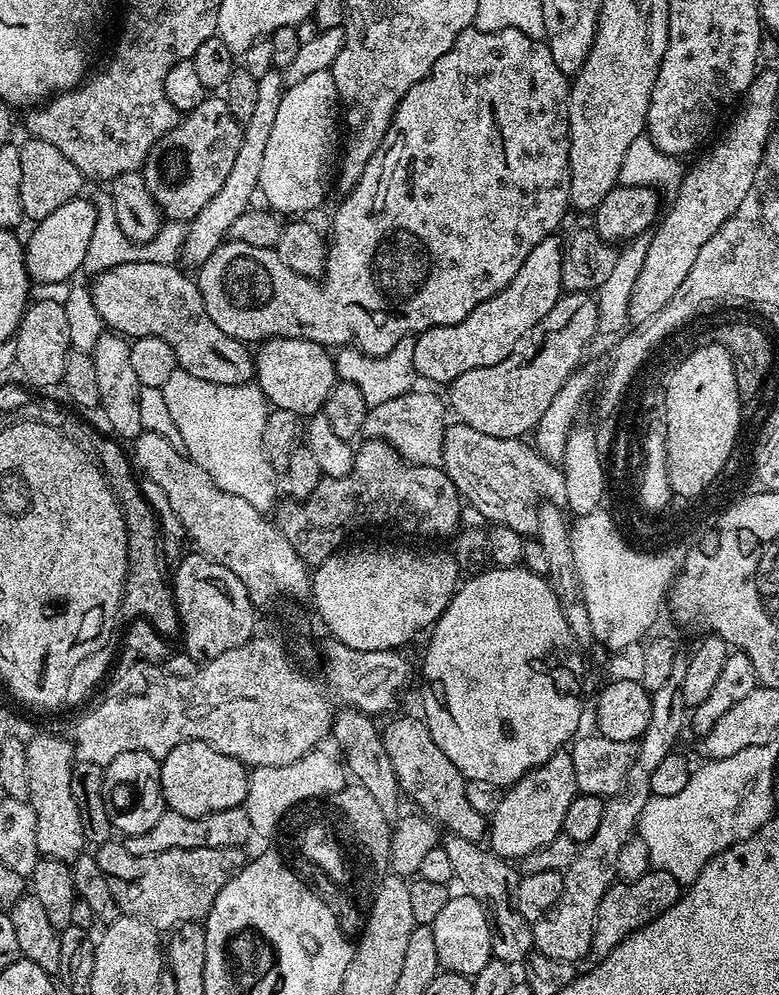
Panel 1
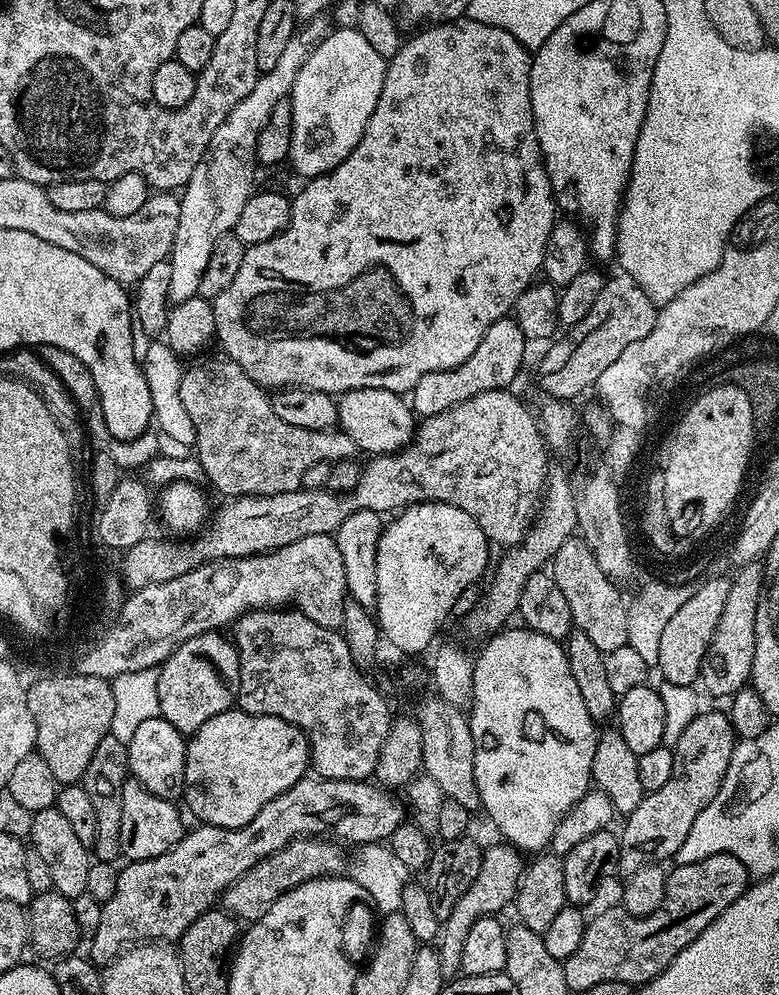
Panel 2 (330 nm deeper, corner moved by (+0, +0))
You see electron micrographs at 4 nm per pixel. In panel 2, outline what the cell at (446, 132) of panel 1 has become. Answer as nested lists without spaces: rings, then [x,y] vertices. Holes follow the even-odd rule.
[[[471,18],[447,20],[445,24],[433,24],[417,32],[420,32],[417,36],[412,36],[409,40],[407,37],[401,43],[398,51],[387,61],[384,81],[382,82],[382,94],[378,94],[378,106],[374,110],[374,114],[370,114],[370,122],[366,122],[366,130],[363,138],[358,142],[358,146],[354,146],[351,154],[333,172],[327,172],[324,176],[313,176],[305,183],[308,185],[292,200],[292,223],[283,228],[274,238],[270,238],[270,242],[258,242],[245,247],[242,266],[239,268],[234,282],[230,282],[230,286],[226,286],[226,290],[222,290],[222,294],[218,294],[216,299],[211,301],[214,322],[216,323],[215,339],[218,344],[220,342],[221,346],[224,347],[221,348],[223,355],[228,356],[234,362],[238,362],[238,366],[242,366],[242,370],[246,370],[248,377],[265,390],[309,388],[329,394],[343,394],[350,390],[377,388],[378,390],[390,390],[401,394],[411,393],[412,387],[416,385],[418,378],[422,378],[422,374],[441,372],[462,366],[462,362],[466,362],[466,358],[470,358],[470,354],[474,354],[478,342],[482,342],[482,338],[486,338],[486,330],[490,330],[490,326],[494,326],[494,322],[505,319],[515,309],[516,299],[534,283],[535,276],[532,275],[535,272],[537,275],[542,269],[546,238],[550,238],[550,230],[556,224],[558,209],[556,200],[552,197],[550,178],[544,169],[544,159],[538,146],[534,114],[530,106],[532,56],[529,49],[524,48],[522,42],[518,42],[518,38],[514,38],[514,34],[510,34],[498,26],[490,26],[486,22],[478,22]]]

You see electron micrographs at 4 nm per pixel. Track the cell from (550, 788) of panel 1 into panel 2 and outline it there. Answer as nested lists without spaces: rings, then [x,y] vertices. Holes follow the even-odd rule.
[[[499,842],[493,848],[485,847],[480,857],[478,878],[470,882],[470,890],[458,898],[454,910],[450,910],[450,918],[446,918],[440,926],[440,935],[434,947],[438,954],[438,962],[442,965],[445,978],[452,978],[460,972],[462,962],[462,946],[466,942],[466,934],[470,934],[470,926],[483,916],[496,916],[504,907],[511,905],[516,898],[516,887],[526,867],[526,860],[517,849],[507,842]]]

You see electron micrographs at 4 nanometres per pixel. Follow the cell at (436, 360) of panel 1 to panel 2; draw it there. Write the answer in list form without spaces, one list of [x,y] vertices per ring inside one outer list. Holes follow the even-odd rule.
[[[505,318],[494,322],[490,330],[486,330],[486,338],[478,342],[474,354],[462,362],[462,366],[422,374],[410,393],[410,407],[417,417],[423,418],[442,414],[478,394],[486,394],[490,390],[507,389],[516,380],[520,367],[524,364],[524,347],[526,341],[515,318]]]

